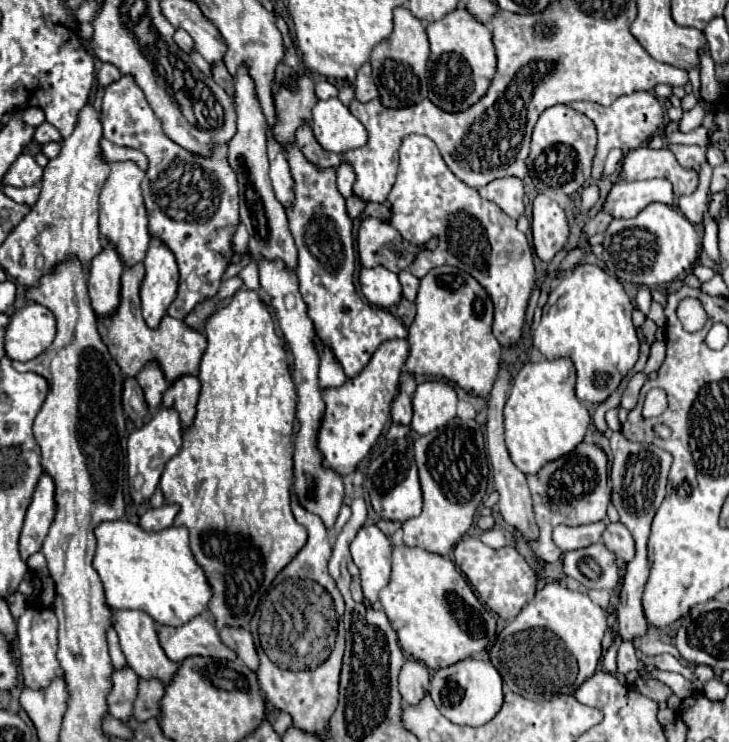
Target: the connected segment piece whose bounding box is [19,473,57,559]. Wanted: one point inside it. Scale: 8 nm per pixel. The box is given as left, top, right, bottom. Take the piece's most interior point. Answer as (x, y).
(40, 514)

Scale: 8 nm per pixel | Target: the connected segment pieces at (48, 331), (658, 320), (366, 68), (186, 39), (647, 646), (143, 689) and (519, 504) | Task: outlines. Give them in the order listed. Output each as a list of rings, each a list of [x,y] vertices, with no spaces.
[[[39,303],[13,311],[5,327],[5,353],[15,361],[29,361],[43,353],[55,337],[55,315]]]
[[[653,301],[651,303],[651,311],[649,311],[649,315],[647,315],[649,319],[653,319],[655,321],[655,325],[659,327],[659,329],[663,329],[665,327],[665,311],[663,311],[663,307],[657,303],[657,301]]]
[[[365,63],[359,71],[357,71],[357,77],[355,77],[355,99],[361,101],[361,103],[367,103],[371,99],[377,97],[377,87],[373,83],[373,77],[371,77],[371,65]]]
[[[177,29],[177,31],[175,31],[175,35],[173,35],[173,39],[175,39],[175,43],[177,43],[185,53],[189,53],[189,51],[193,51],[193,49],[195,49],[193,39],[191,39],[191,37],[189,37],[189,33],[185,33],[183,29]]]
[[[643,635],[643,637],[635,637],[635,647],[637,647],[639,651],[643,651],[645,655],[671,653],[673,657],[677,657],[677,659],[679,659],[679,663],[681,663],[681,665],[685,665],[685,667],[687,667],[685,659],[679,655],[679,651],[677,651],[677,647],[675,647],[675,645],[667,645],[667,643],[661,643],[659,639],[651,639],[651,637]]]
[[[139,679],[139,689],[137,689],[137,699],[133,703],[133,715],[141,717],[159,717],[159,699],[165,693],[165,685],[159,679]]]
[[[505,363],[499,365],[499,373],[497,379],[493,383],[491,389],[491,397],[489,397],[489,409],[487,409],[487,449],[489,449],[489,459],[493,465],[493,479],[495,479],[495,489],[499,493],[499,511],[503,515],[503,519],[513,527],[517,525],[517,529],[521,529],[529,539],[537,537],[537,525],[533,521],[533,507],[531,507],[531,493],[529,487],[525,485],[525,475],[513,465],[509,451],[505,447],[505,439],[503,439],[503,405],[507,399],[507,391],[511,385],[511,371]]]

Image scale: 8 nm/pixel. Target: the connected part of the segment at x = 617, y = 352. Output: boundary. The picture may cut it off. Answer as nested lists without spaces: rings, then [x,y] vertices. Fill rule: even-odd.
[[[581,263],[569,275],[561,279],[561,283],[549,293],[549,301],[543,307],[543,317],[537,329],[533,331],[533,345],[547,357],[569,357],[577,369],[577,385],[575,395],[579,401],[603,403],[621,383],[625,373],[633,369],[639,357],[639,341],[635,337],[635,327],[631,323],[633,303],[629,301],[623,285],[617,277],[611,277],[597,265]]]

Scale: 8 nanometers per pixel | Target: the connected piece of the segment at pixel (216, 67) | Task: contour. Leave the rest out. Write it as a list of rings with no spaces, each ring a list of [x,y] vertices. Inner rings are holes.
[[[223,61],[211,63],[211,77],[213,77],[213,81],[217,81],[217,85],[221,85],[221,87],[233,97],[233,77],[231,77],[229,71],[225,69]]]

